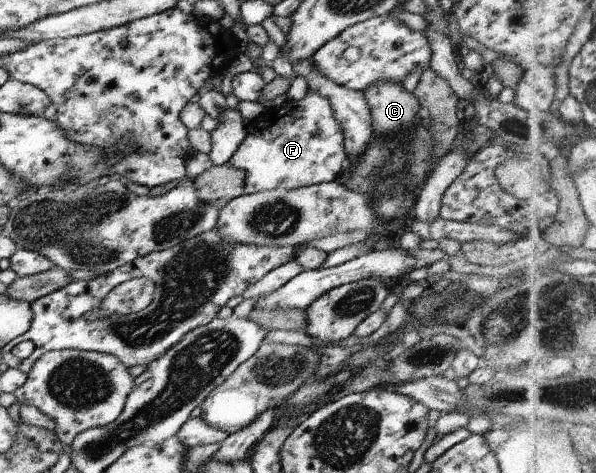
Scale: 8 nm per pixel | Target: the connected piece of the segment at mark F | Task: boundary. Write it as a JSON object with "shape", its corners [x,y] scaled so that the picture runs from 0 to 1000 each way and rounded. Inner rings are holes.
{"shape":[[[515,188],[503,211],[480,209],[468,226],[443,233],[438,243],[421,254],[414,264],[411,290],[383,336],[388,353],[409,366],[406,410],[426,410],[461,397],[493,402],[565,381],[576,362],[579,323],[574,273],[557,239],[557,226],[547,205]]]}

